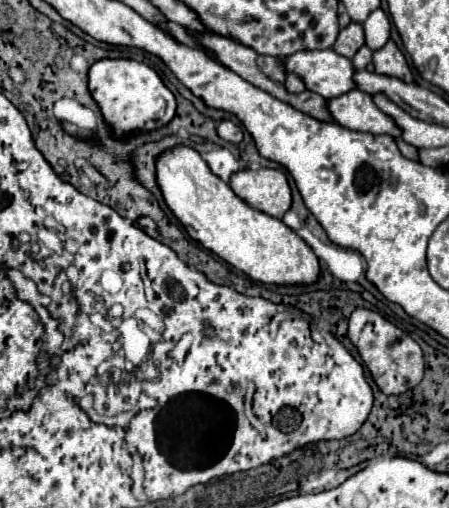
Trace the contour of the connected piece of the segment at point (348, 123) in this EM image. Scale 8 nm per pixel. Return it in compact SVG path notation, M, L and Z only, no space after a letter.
M354 89L346 95L340 95L336 99L328 101L328 109L332 111L338 125L348 127L352 131L366 131L374 135L392 135L400 152L408 159L418 160L417 151L414 146L402 140L402 131L394 123L394 119L386 113L382 113L372 97L360 89Z

